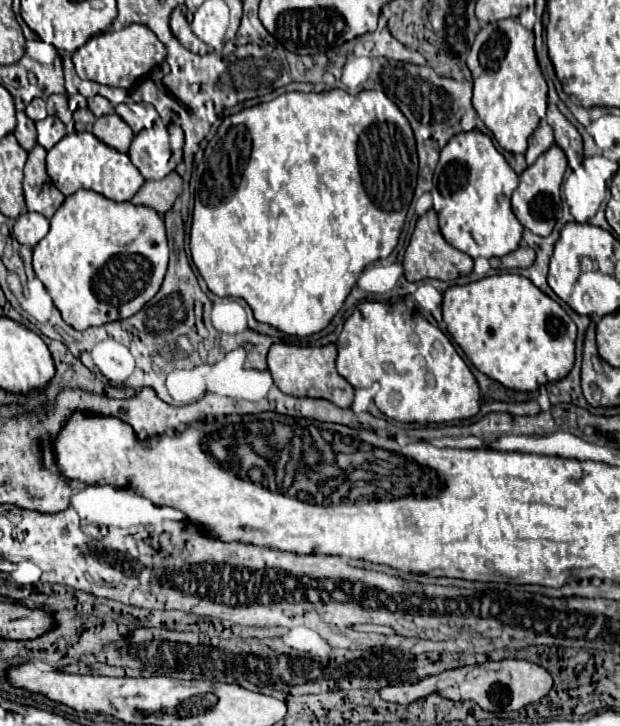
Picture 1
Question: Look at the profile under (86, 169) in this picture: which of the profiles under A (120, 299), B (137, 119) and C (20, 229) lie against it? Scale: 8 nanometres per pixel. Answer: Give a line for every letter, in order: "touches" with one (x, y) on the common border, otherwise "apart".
A: touches (98, 193)
B: apart
C: apart

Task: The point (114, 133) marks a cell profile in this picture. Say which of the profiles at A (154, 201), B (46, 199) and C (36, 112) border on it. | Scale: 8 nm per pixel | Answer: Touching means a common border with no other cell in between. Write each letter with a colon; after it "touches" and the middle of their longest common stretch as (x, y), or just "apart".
A: apart
B: apart
C: apart

